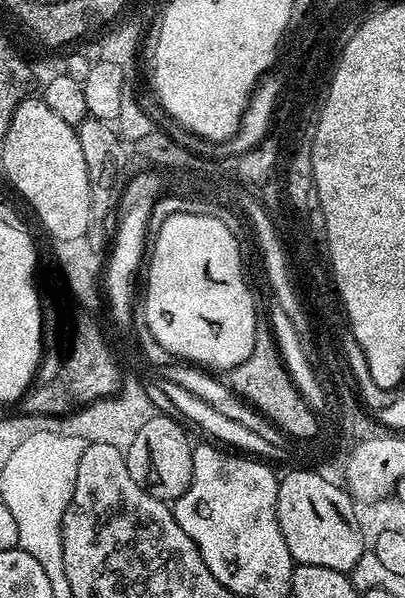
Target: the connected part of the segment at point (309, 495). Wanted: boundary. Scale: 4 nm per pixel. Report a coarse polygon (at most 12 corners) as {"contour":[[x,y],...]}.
{"contour":[[302,470],[276,514],[295,564],[349,574],[367,551],[360,516]]}

